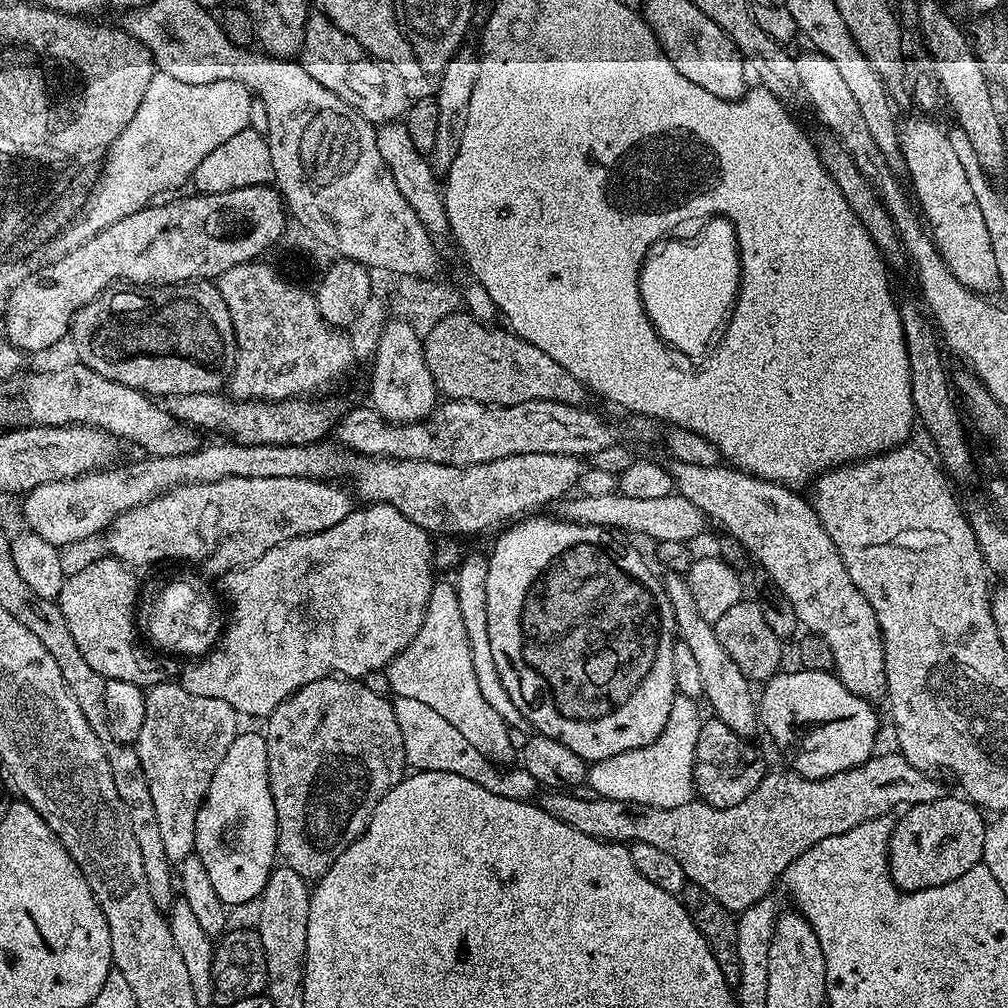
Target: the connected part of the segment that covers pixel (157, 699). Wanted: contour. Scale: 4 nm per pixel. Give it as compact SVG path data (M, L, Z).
M179 682L155 684L145 691L144 697L146 719L134 747L150 786L166 858L179 862L193 855L198 810L206 798L206 790L210 790L210 778L214 778L218 762L222 762L226 750L230 750L230 742L241 731L242 720L230 702L190 694Z

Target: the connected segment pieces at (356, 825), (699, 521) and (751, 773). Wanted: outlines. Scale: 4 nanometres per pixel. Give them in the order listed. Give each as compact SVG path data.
M339 674L318 678L318 682L310 682L302 686L290 698L283 700L268 717L266 717L268 729L263 729L262 735L266 742L266 758L268 759L268 781L270 782L270 794L276 811L276 847L281 861L294 874L298 874L305 882L315 882L328 873L330 866L338 862L338 854L346 851L352 843L366 830L378 802L390 794L394 786L403 780L406 775L406 761L404 747L402 746L402 729L398 727L398 718L393 701L387 695L374 693L364 685L363 679L345 678Z
M619 491L590 498L577 495L576 500L565 498L557 500L554 512L561 520L569 520L571 524L585 524L598 526L609 530L624 532L637 532L640 536L650 536L654 542L692 542L696 535L704 528L706 517L694 502L682 498L678 494L666 498L630 498L621 496Z
M709 718L701 723L692 781L696 784L695 795L703 803L715 808L738 806L738 802L742 802L742 798L749 796L758 782L762 782L766 767L752 743L751 739L739 736L721 720Z

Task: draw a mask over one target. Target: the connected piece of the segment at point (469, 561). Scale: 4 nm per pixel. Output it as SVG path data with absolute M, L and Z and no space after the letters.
M468 556L459 563L460 573L454 577L456 593L458 594L458 606L462 606L462 618L466 622L468 637L472 643L472 657L474 658L474 670L478 674L478 690L486 698L486 703L508 723L513 733L528 734L533 731L533 726L514 706L510 694L506 694L506 686L502 686L502 677L498 674L498 665L494 662L494 654L490 650L490 625L486 622L486 574L488 573L488 556Z

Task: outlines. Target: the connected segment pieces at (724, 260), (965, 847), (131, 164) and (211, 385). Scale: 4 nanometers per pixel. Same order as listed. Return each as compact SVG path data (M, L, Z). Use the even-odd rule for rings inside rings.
M711 217L705 226L694 242L672 240L676 238L660 241L650 251L640 272L640 296L653 328L667 345L692 358L700 357L709 348L739 295L736 227L724 217Z
M949 794L934 802L922 802L905 807L893 823L892 836L888 839L888 869L892 880L902 892L917 892L923 888L933 888L935 884L945 884L970 870L984 858L984 830L986 820L981 809L971 800Z
M156 71L134 118L130 118L130 126L118 134L108 150L88 201L78 212L80 224L69 223L55 249L66 255L106 226L114 226L118 218L147 208L157 198L187 185L206 154L248 127L253 99L245 84L229 80L187 84Z
M216 290L212 292L192 292L192 302L142 302L142 296L115 296L112 291L107 291L103 296L94 298L86 306L82 306L72 319L70 329L70 341L76 351L75 359L84 364L90 370L102 374L102 378L118 382L122 386L130 386L134 390L144 393L151 398L163 398L174 394L206 394L207 392L220 392L231 381L232 373L236 370L236 339L234 338L234 326L230 322L230 310L226 310L226 302L222 294L216 296Z

